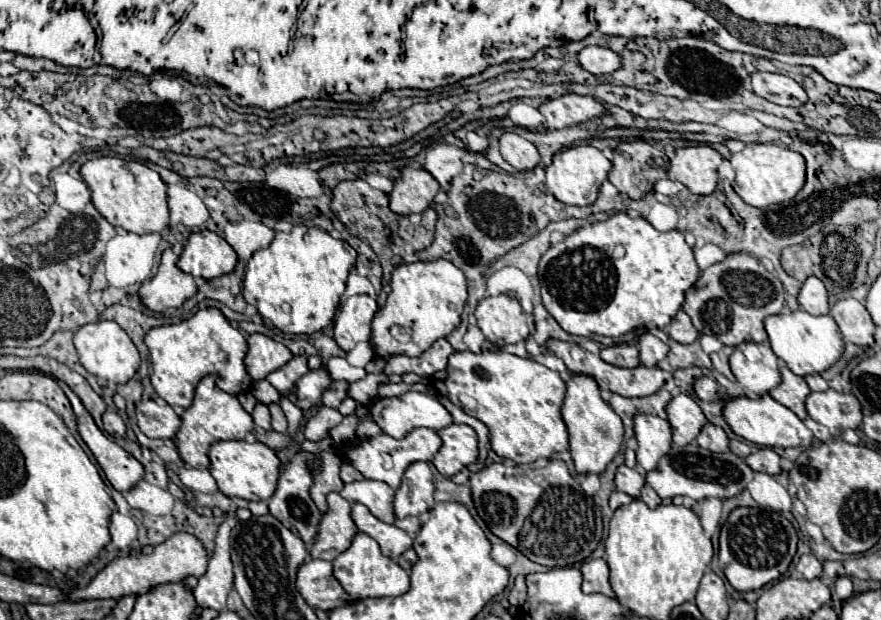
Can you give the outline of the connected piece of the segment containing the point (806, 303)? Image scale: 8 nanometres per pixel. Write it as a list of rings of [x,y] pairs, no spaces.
[[[809,276],[801,290],[799,290],[799,296],[797,296],[797,302],[799,306],[809,312],[809,314],[827,314],[829,312],[829,304],[827,304],[827,290],[823,286],[823,282],[815,276]]]

